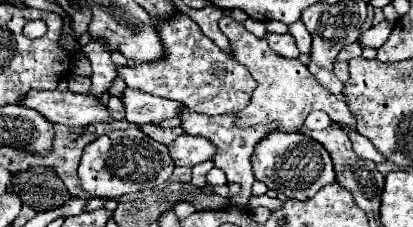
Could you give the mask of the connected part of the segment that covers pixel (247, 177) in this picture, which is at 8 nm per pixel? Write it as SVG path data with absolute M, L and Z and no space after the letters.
M180 110L180 126L184 128L186 134L202 136L216 146L216 154L212 158L214 166L220 168L226 174L228 182L238 182L242 186L242 190L230 200L230 204L246 210L248 200L250 200L250 190L252 190L252 184L254 184L254 174L252 174L252 164L250 164L252 150L254 150L256 142L260 142L268 132L276 130L276 124L240 128L240 126L236 126L236 116L204 116L204 114L196 114L192 110Z

